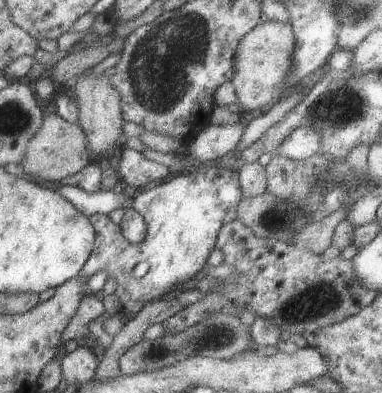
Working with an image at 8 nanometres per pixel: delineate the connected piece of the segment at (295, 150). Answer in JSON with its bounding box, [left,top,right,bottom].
[275,127,321,160]

